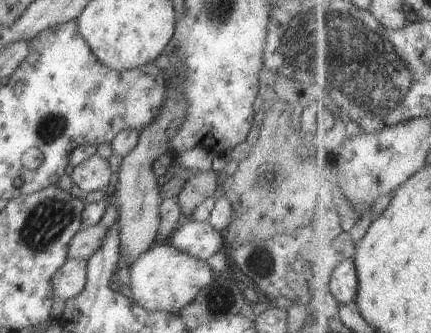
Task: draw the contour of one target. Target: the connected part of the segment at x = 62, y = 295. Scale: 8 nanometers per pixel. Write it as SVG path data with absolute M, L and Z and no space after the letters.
M67 258L50 277L52 297L68 301L81 293L86 284L86 260Z

